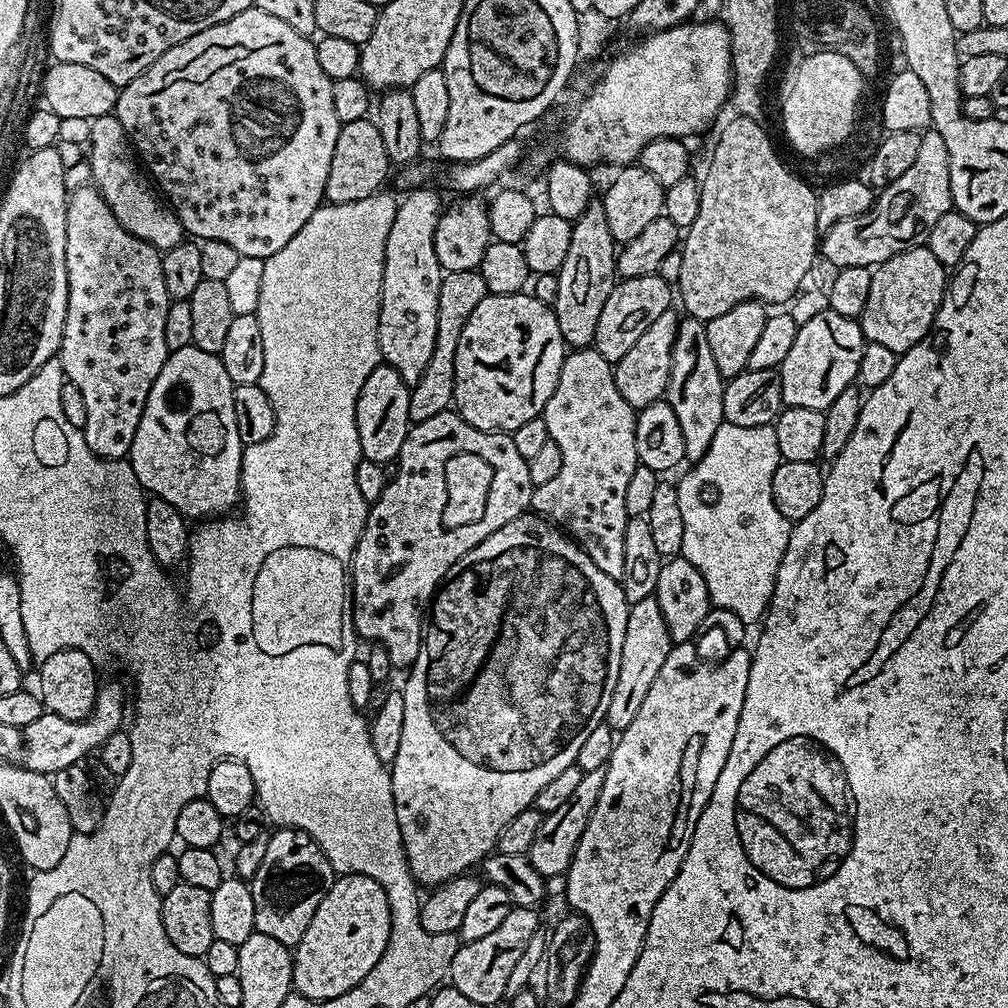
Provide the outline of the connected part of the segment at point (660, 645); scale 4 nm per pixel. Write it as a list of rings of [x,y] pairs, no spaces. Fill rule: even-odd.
[[[656,597],[642,598],[642,602],[631,604],[626,618],[626,638],[622,638],[622,662],[618,662],[618,682],[614,682],[614,694],[610,694],[606,717],[606,723],[612,729],[623,730],[634,722],[646,694],[650,694],[654,678],[658,678],[658,670],[662,670],[662,662],[666,662],[673,646],[666,630],[666,618],[662,618]]]

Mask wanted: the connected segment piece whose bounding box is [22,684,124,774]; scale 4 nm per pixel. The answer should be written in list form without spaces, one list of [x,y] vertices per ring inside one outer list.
[[[108,684],[99,689],[96,694],[96,704],[92,708],[86,720],[67,720],[66,718],[58,718],[58,714],[45,710],[35,722],[30,722],[30,726],[26,726],[22,731],[24,734],[24,751],[22,753],[23,767],[29,768],[31,772],[42,772],[51,774],[58,770],[66,770],[66,766],[74,766],[81,763],[85,758],[95,753],[102,746],[102,742],[106,742],[106,738],[110,738],[110,734],[121,731],[124,720],[124,688],[120,684]]]

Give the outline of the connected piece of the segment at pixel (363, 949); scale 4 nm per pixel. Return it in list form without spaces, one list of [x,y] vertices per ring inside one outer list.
[[[341,875],[318,902],[306,934],[292,953],[292,986],[295,995],[311,1000],[329,1000],[354,990],[382,958],[390,938],[390,906],[379,880]]]

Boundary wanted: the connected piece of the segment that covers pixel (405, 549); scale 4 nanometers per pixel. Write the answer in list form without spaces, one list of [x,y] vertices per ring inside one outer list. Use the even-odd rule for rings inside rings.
[[[455,410],[413,423],[395,460],[398,475],[370,505],[356,549],[352,551],[350,595],[357,637],[361,641],[373,640],[373,645],[384,648],[393,668],[408,670],[418,658],[426,631],[426,613],[450,566],[490,538],[490,534],[502,530],[506,522],[525,515],[532,502],[533,487],[528,461],[518,454],[509,433],[478,430]],[[462,450],[464,456],[474,458],[482,452],[496,466],[496,488],[486,520],[480,526],[452,530],[452,526],[444,528],[450,500],[446,482],[442,480],[442,506],[436,506],[436,488],[432,492],[430,486],[436,486],[436,472],[442,472],[454,460],[452,456],[460,458]]]

